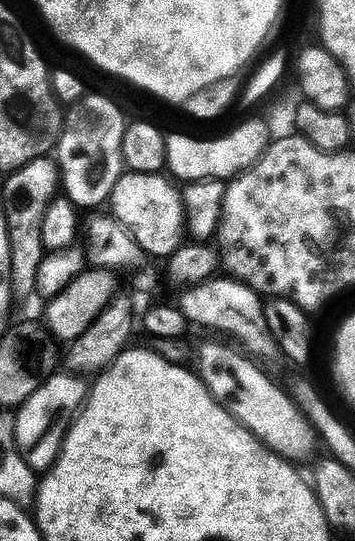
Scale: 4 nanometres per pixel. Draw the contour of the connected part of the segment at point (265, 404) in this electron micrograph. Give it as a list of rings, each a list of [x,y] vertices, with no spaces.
[[[205,342],[195,350],[196,373],[213,393],[214,400],[236,422],[243,424],[243,428],[251,431],[274,454],[302,464],[316,452],[317,442],[319,446],[317,427],[290,393],[288,395],[279,383],[272,382],[252,357],[243,354],[221,342]]]

